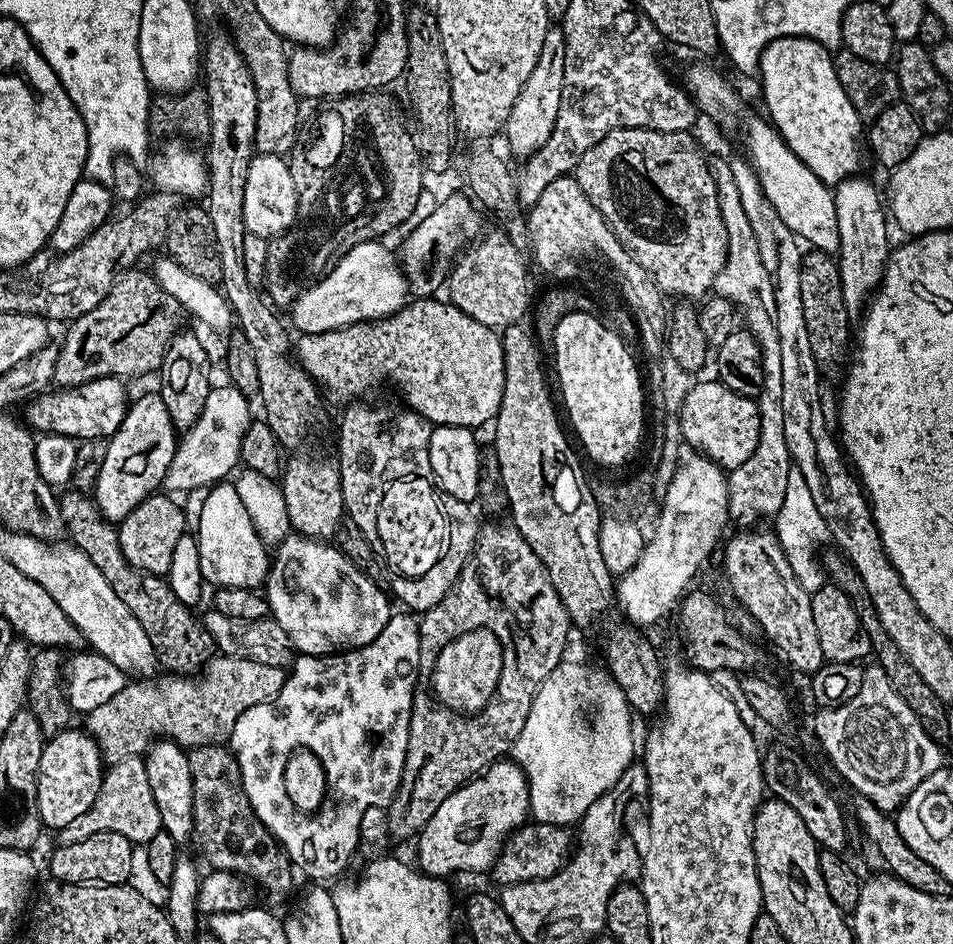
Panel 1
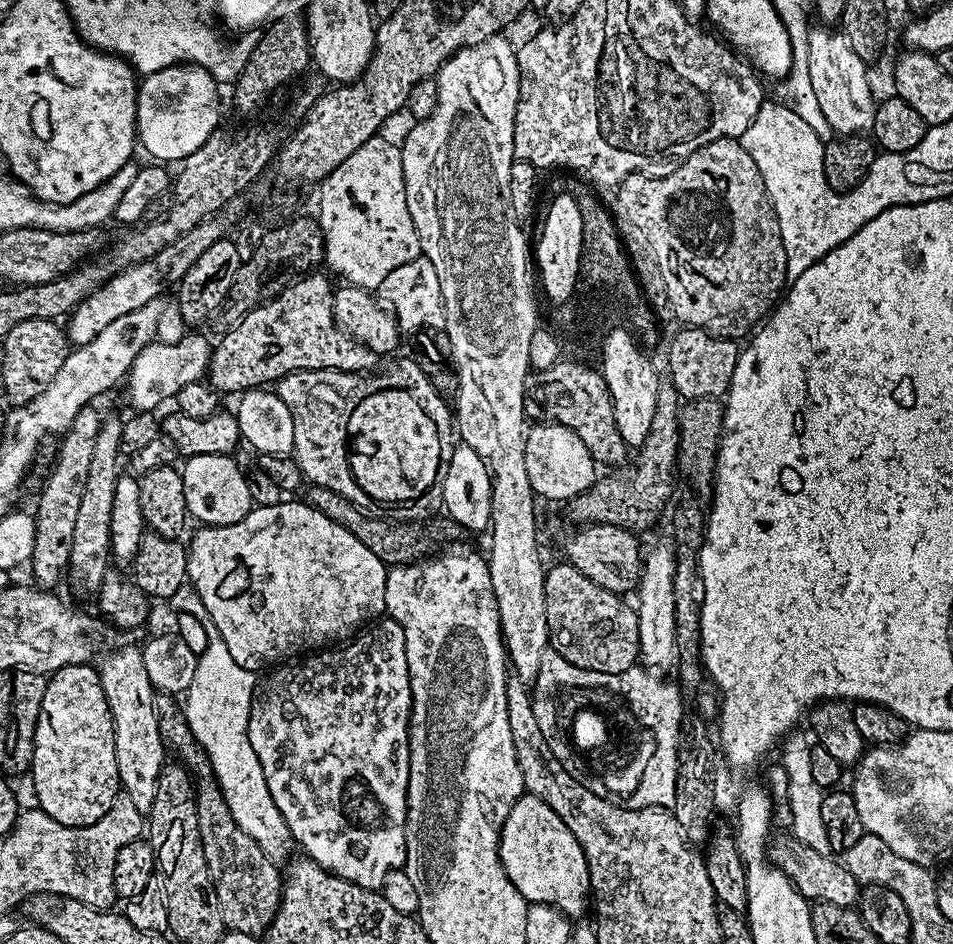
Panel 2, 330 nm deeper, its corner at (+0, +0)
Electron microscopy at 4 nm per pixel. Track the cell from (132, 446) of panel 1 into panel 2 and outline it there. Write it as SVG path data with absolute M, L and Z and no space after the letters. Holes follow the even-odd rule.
M316 270L293 279L287 286L281 287L277 296L250 310L250 314L239 320L235 328L227 329L223 333L225 336L220 341L215 341L206 375L211 387L221 394L243 394L254 388L271 385L291 372L315 368L340 368L344 372L365 374L371 373L377 367L377 353L370 351L364 344L357 344L336 323L332 309L334 284L331 284L322 273L324 272Z

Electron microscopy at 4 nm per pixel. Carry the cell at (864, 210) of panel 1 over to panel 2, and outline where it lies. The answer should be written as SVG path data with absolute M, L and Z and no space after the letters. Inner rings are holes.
M828 26L819 27L813 27L808 33L808 73L825 125L829 129L832 127L836 131L833 133L840 138L871 133L878 100L872 97L872 84L868 81L869 65L854 54L843 31Z

